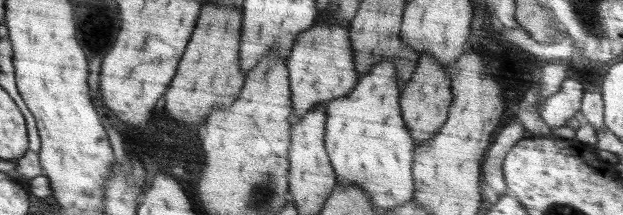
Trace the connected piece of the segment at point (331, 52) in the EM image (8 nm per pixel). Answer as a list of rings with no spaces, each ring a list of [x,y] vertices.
[[[319,18],[317,22],[295,39],[286,65],[291,87],[292,118],[299,119],[311,107],[319,103],[327,104],[341,95],[351,92],[358,83],[351,47],[350,27],[339,23],[339,19]]]

